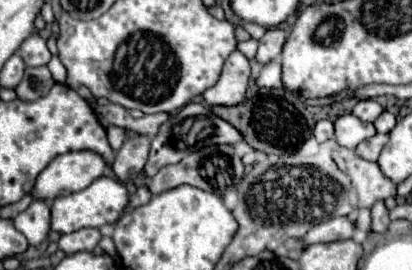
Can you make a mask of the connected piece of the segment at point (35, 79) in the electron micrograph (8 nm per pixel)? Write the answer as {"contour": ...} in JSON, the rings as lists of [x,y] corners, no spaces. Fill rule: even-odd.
{"contour":[[[36,66],[36,68],[26,68],[22,82],[16,88],[16,94],[22,102],[32,102],[38,100],[42,96],[46,96],[46,92],[50,92],[50,88],[54,86],[54,78],[50,76],[50,70],[46,66]]]}

